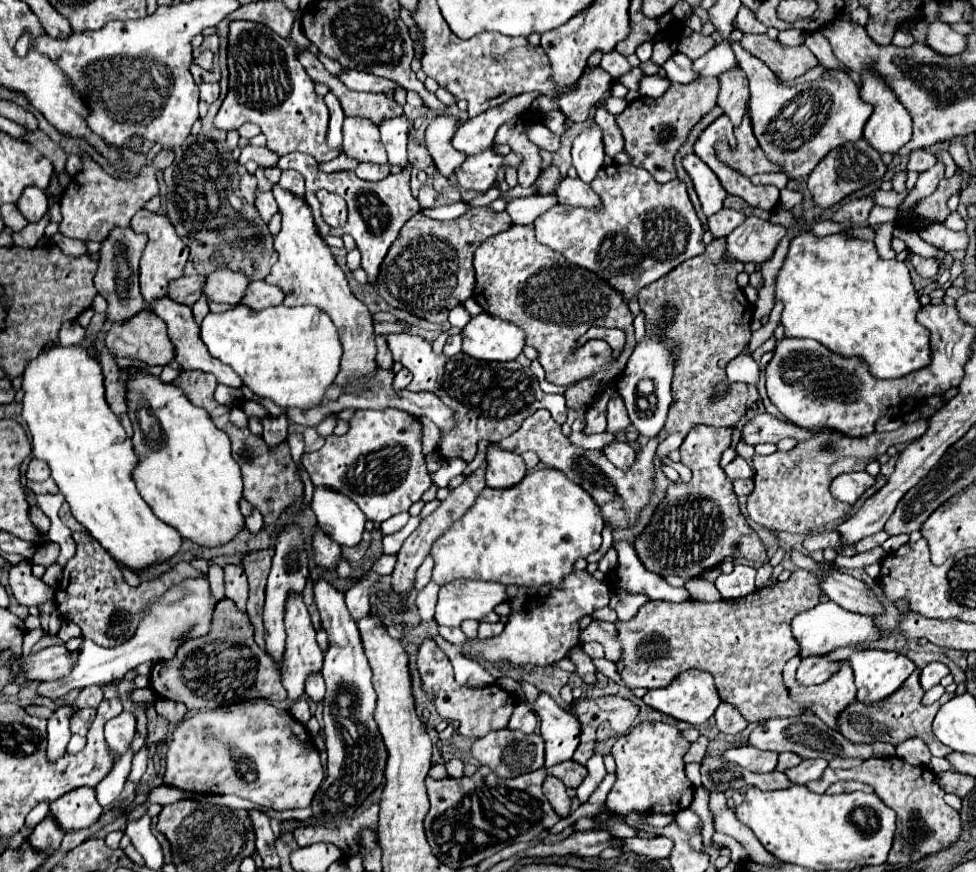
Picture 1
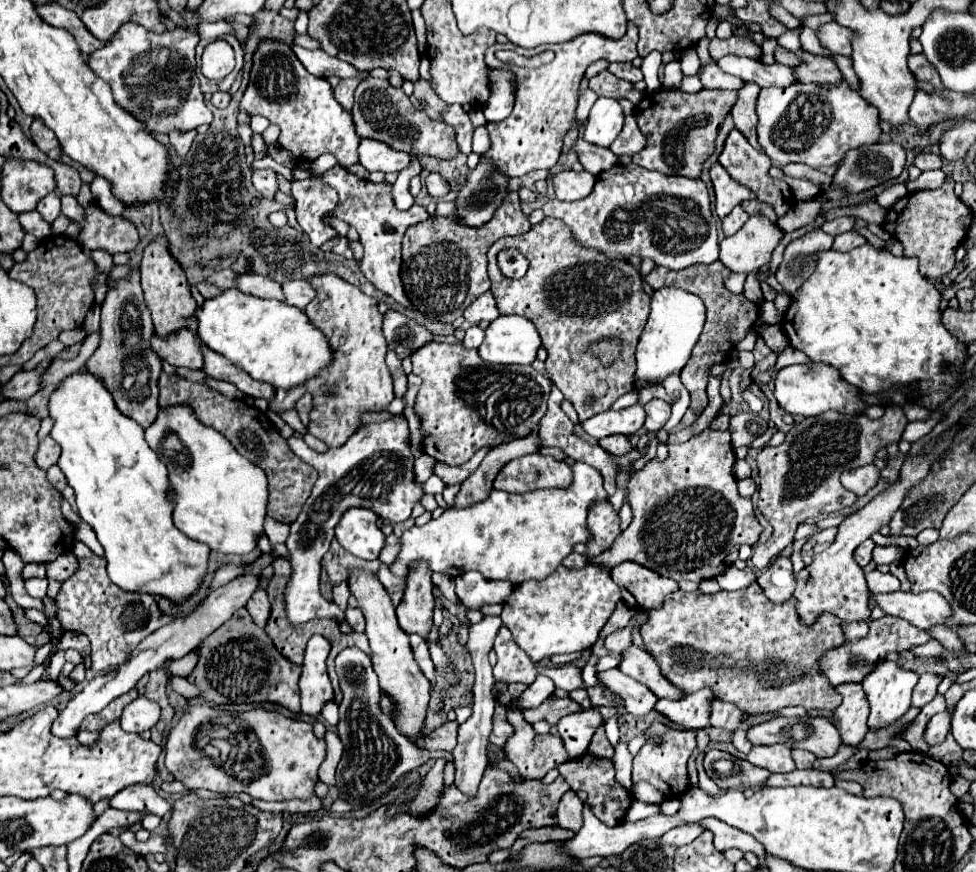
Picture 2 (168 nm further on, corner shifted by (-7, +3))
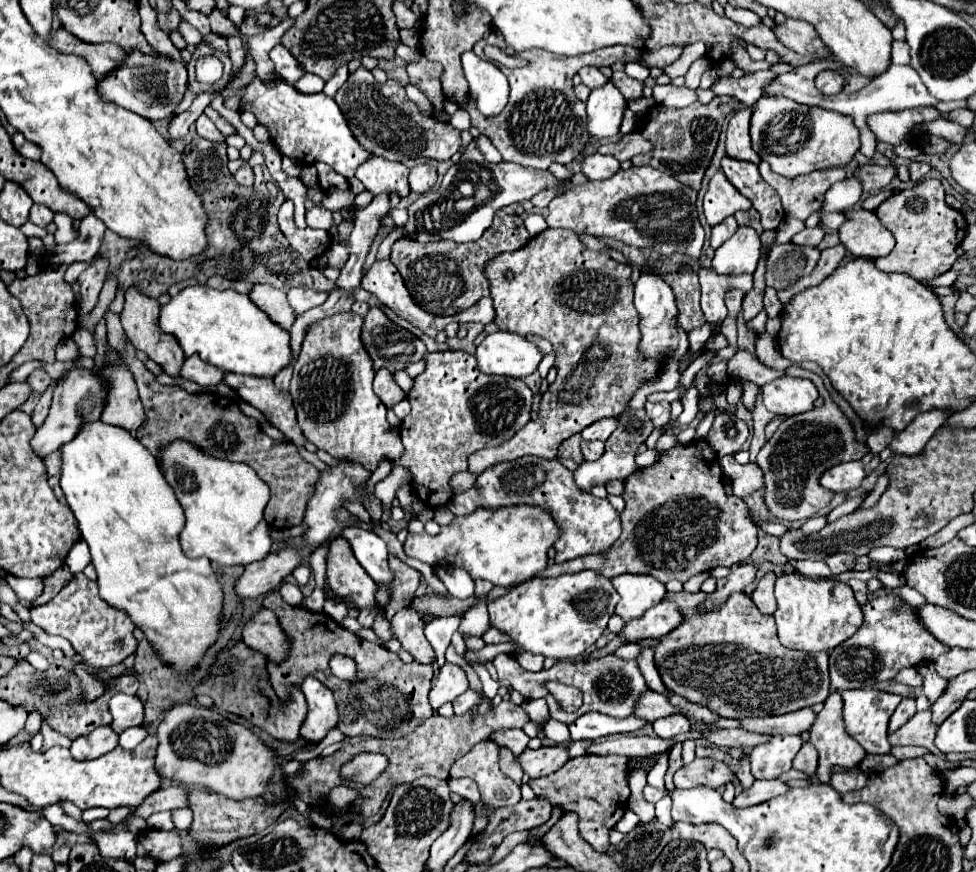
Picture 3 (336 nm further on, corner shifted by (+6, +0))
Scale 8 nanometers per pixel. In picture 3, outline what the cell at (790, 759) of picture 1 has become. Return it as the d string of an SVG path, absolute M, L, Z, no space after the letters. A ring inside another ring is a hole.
M806 742L800 748L800 752L796 754L794 768L800 770L800 772L804 772L804 774L808 774L810 778L816 774L816 768L818 768L818 752L816 752L816 748L810 742Z

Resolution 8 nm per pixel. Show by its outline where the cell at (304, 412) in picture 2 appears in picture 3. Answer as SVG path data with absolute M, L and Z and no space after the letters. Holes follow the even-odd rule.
M226 374L224 384L234 388L240 398L258 408L294 446L304 446L306 438L296 422L296 410L288 392L278 390L272 378Z

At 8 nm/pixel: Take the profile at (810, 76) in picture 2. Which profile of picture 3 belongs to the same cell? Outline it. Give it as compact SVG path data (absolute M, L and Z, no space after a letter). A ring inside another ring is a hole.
M824 70L816 76L816 88L820 88L820 92L824 92L828 96L842 92L844 86L846 86L846 78L840 72Z

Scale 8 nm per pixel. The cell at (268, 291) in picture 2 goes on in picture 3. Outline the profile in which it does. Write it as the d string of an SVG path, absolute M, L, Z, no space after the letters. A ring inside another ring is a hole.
M258 284L258 286L254 286L254 290L248 296L256 306L260 306L260 310L264 310L268 314L268 318L274 324L278 324L286 332L292 328L292 324L296 320L296 312L290 308L286 294L282 290Z

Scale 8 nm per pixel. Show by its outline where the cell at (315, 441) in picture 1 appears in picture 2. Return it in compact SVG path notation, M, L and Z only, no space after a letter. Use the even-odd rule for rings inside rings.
M335 273L307 277L307 283L317 295L305 307L305 313L325 335L329 335L329 343L335 353L333 365L323 369L317 379L307 385L307 391L315 399L307 431L321 439L327 447L339 447L349 435L353 435L353 431L359 429L359 421L365 411L383 411L395 397L391 373L385 365L387 341L381 331L383 317L377 311L377 299L361 293L355 285Z

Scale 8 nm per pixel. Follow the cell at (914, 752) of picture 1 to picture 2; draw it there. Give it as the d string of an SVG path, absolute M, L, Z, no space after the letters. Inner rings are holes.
M949 709L949 711L945 711L945 713L939 713L939 715L935 715L935 717L929 719L929 723L927 723L927 727L925 727L925 735L923 735L923 739L925 739L927 745L939 745L939 743L945 741L945 735L947 735L947 731L949 731L951 711L953 711L953 709Z

